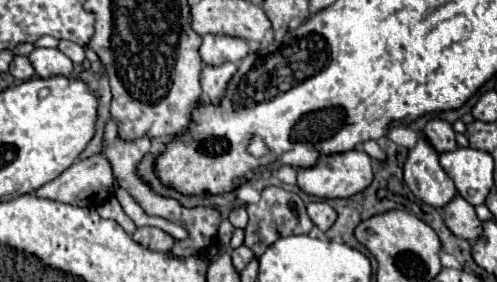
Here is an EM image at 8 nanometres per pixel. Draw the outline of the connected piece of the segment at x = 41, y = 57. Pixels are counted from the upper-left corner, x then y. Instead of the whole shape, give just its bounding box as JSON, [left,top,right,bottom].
[30,48,74,78]

